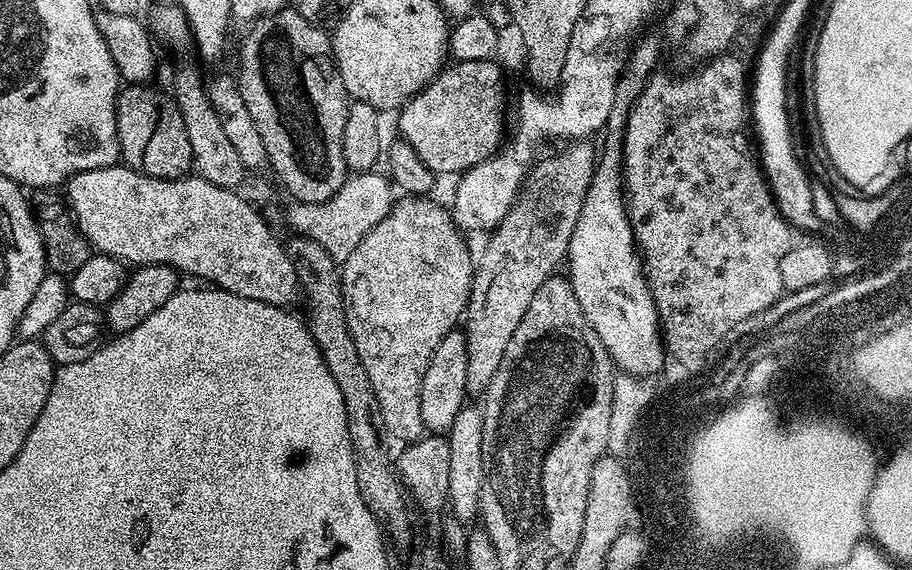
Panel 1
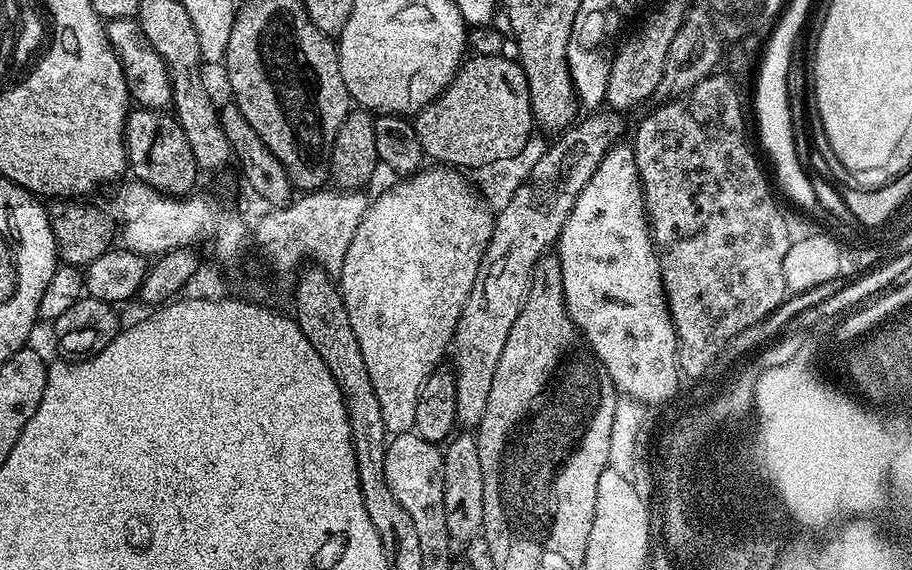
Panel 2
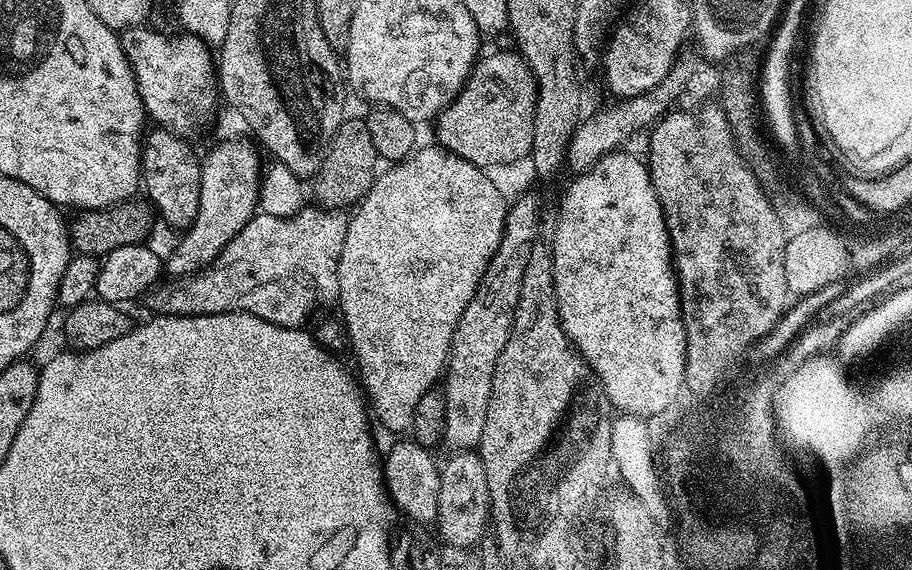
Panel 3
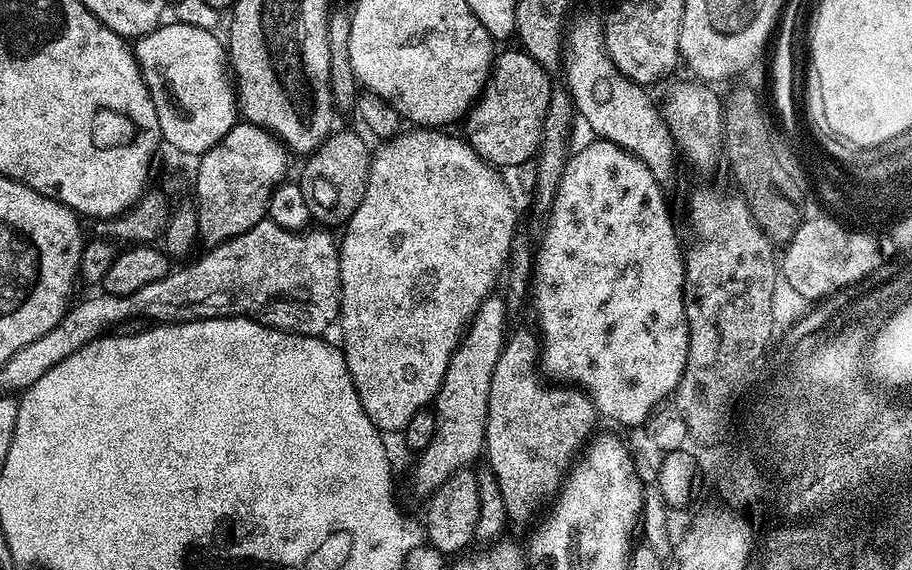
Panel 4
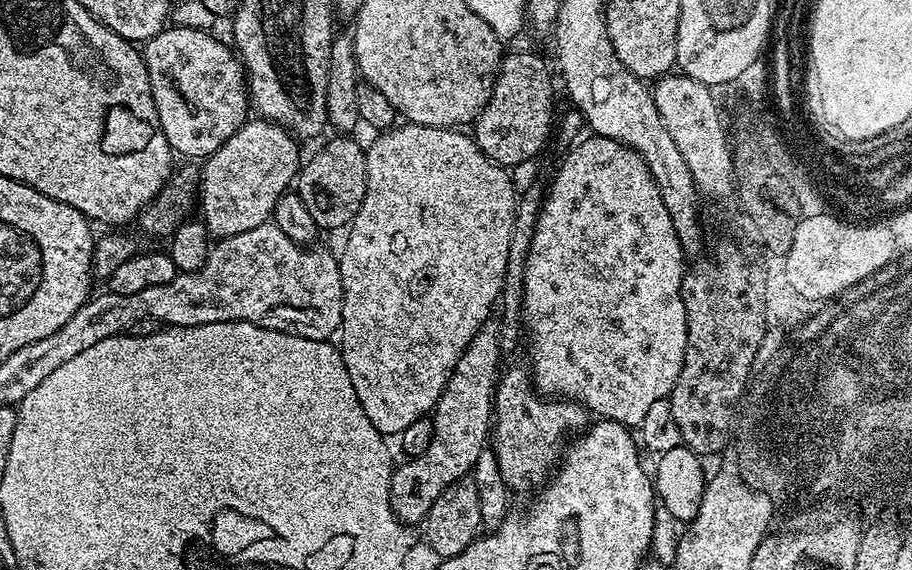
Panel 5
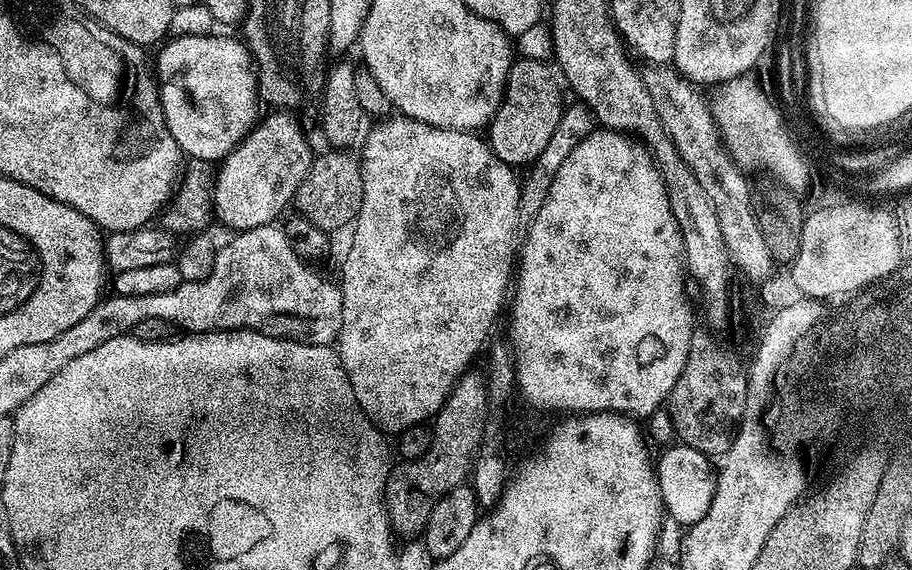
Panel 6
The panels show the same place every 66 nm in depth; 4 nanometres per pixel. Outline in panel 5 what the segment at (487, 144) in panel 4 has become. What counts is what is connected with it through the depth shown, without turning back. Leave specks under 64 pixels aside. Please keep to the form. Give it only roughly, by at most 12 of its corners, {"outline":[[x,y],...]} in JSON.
{"outline":[[532,52],[500,61],[476,145],[524,164],[554,132],[554,72]]}

